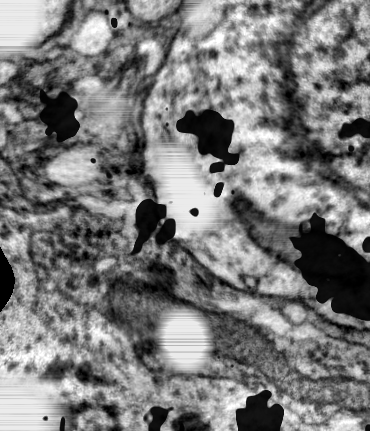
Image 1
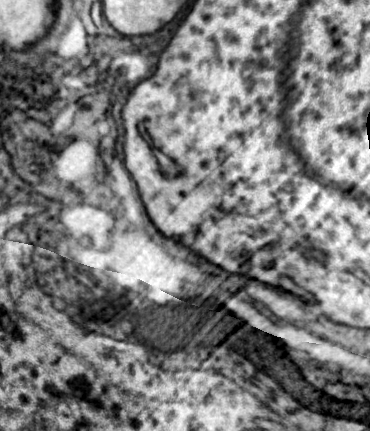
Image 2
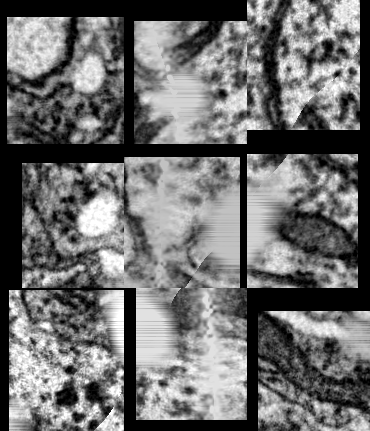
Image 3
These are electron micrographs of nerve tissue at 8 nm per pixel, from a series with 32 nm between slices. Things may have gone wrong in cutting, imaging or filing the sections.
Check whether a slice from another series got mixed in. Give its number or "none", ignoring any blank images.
none

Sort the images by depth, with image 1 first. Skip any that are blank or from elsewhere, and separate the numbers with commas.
1, 3, 2

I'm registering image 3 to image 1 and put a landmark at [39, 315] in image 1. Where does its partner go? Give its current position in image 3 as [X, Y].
[39, 350]

